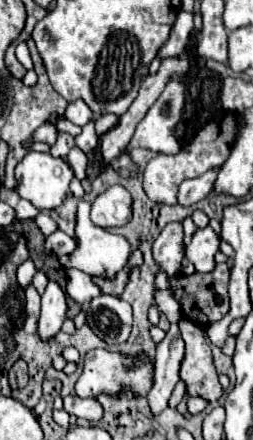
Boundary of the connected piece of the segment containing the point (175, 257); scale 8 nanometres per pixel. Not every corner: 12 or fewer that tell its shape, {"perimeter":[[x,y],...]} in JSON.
{"perimeter":[[161,232],[153,244],[157,268],[177,274],[183,232]]}

